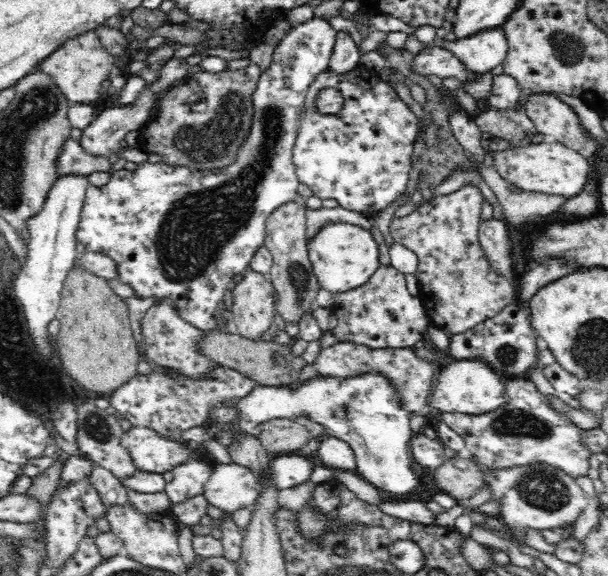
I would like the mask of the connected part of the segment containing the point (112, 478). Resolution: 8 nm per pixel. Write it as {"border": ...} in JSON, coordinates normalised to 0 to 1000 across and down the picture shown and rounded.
{"border":[[[153,811],[145,832],[168,859],[166,866],[174,878],[202,878],[211,872],[211,847],[202,840],[202,833],[173,811]]]}

